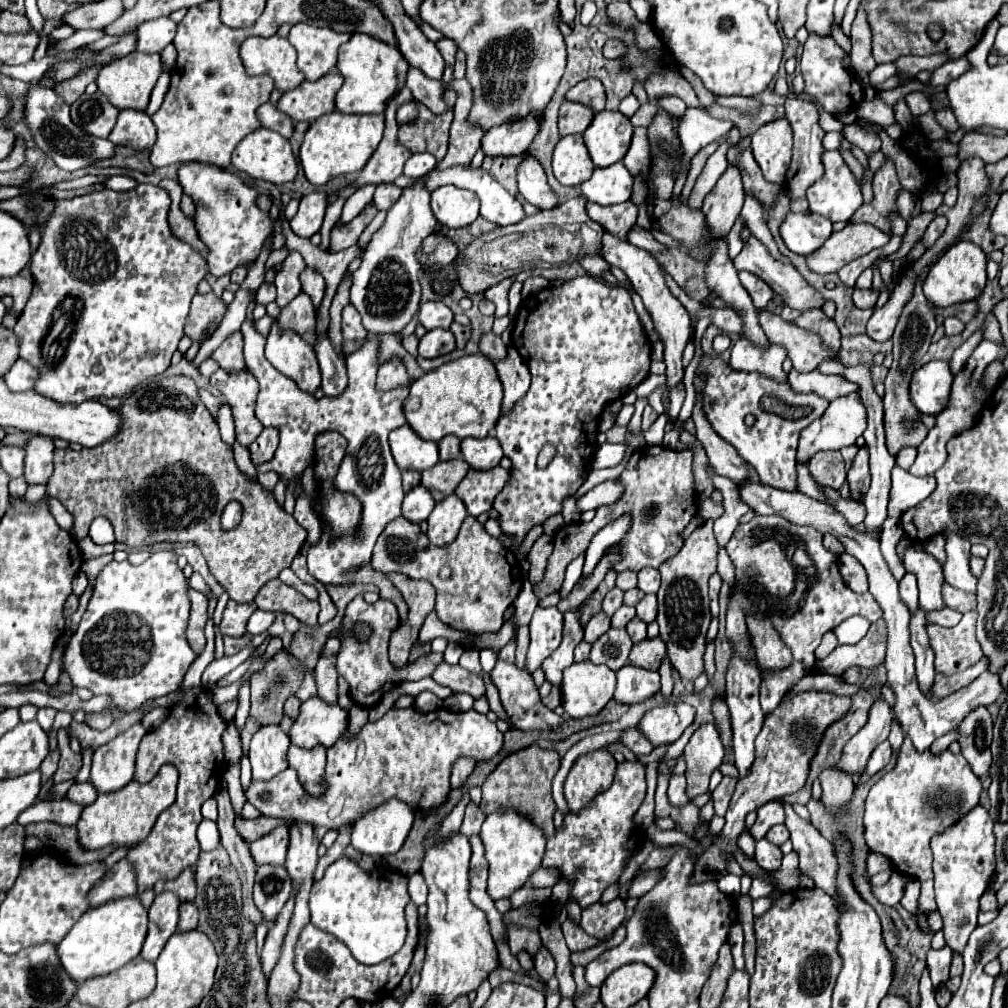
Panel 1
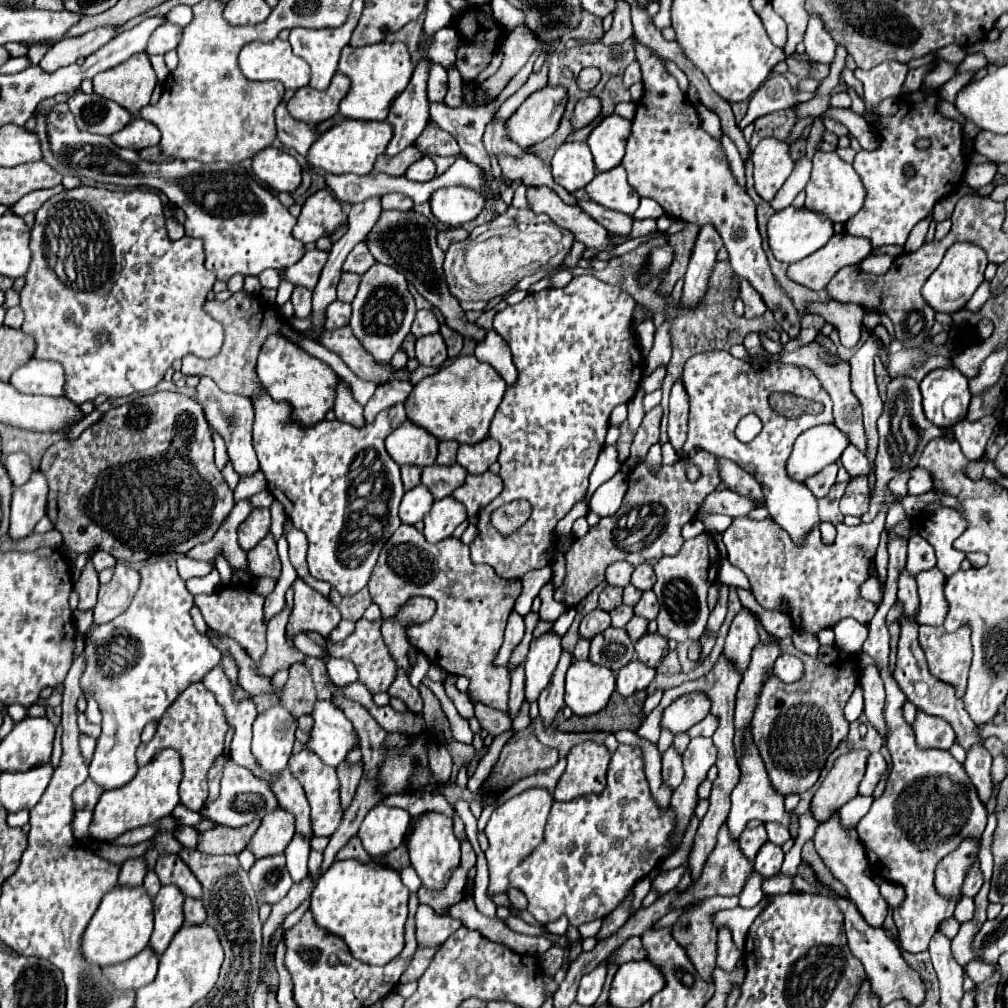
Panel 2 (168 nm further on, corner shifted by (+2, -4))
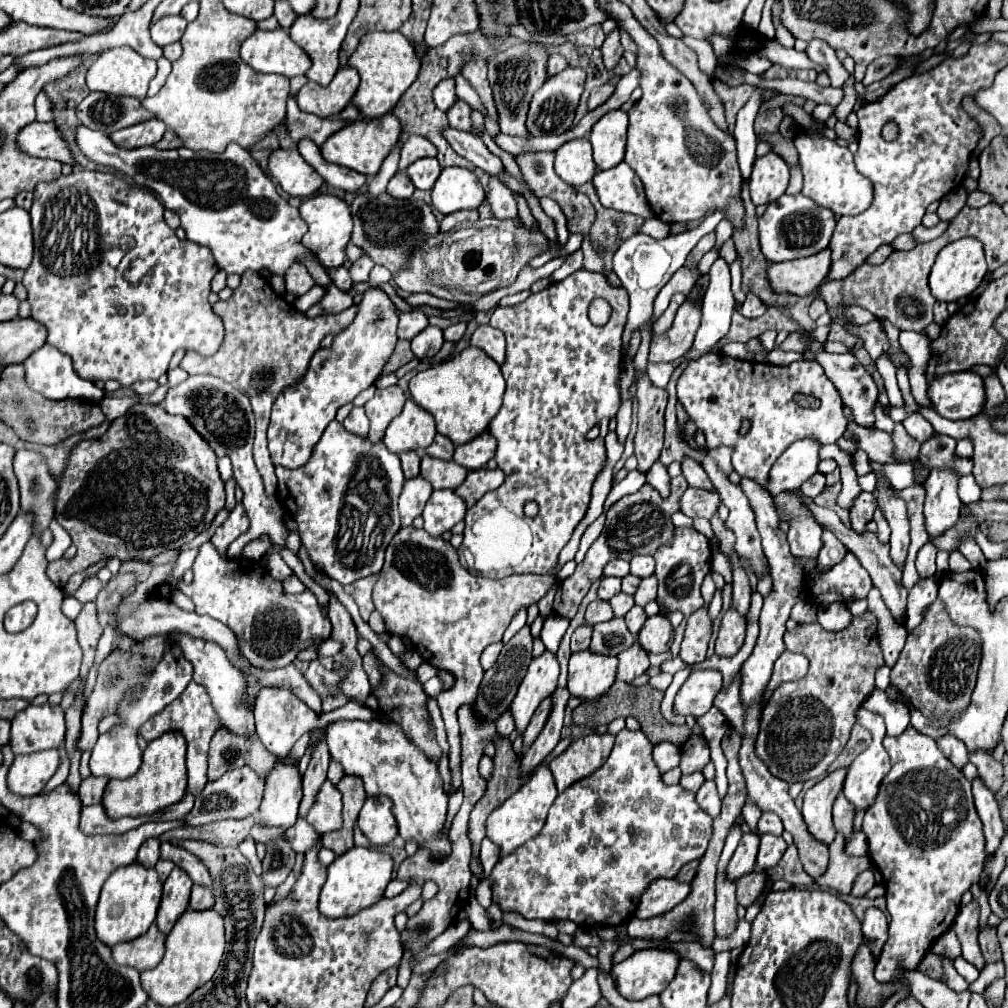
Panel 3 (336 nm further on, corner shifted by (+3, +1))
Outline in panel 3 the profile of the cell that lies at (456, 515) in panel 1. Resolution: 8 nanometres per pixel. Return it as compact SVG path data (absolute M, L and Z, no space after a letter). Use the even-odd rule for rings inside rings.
M451 489L433 491L431 499L423 509L425 531L431 533L433 537L439 537L441 533L449 531L455 523L463 521L465 511L467 511L465 501L457 497Z

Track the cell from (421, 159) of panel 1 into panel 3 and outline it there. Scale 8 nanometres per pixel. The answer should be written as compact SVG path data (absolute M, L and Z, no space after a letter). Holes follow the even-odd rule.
M419 159L407 169L407 175L417 189L433 189L439 173L441 167L437 159Z

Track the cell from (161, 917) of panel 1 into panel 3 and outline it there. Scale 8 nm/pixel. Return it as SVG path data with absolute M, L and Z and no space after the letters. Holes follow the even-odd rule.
M175 867L167 877L163 887L163 899L157 911L157 925L163 933L169 933L175 921L187 909L191 887L193 887L191 877L187 877L187 873L183 873L179 867Z

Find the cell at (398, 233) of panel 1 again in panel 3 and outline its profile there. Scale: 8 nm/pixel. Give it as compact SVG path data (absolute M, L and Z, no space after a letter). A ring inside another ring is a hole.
M367 289L363 293L355 321L333 339L329 349L319 349L313 355L301 383L285 389L277 397L269 423L269 453L273 465L297 469L311 459L313 447L325 427L335 419L339 407L351 403L381 375L397 343L397 321L395 305L381 289Z

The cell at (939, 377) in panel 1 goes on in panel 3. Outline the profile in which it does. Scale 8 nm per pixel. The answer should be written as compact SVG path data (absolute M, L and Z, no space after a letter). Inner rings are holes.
M973 371L949 373L929 383L929 399L945 419L971 419L985 407L985 385Z

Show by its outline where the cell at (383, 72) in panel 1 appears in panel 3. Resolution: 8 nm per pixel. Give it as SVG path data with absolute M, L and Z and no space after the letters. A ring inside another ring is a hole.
M399 31L393 33L367 33L361 37L355 53L349 59L349 65L355 67L361 75L361 85L353 97L353 105L361 111L361 117L383 117L391 113L401 95L411 87L421 69L421 57L415 51L413 43L407 41Z

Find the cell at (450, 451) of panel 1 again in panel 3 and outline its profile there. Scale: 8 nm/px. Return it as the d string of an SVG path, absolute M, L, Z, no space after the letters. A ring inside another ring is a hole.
M437 433L437 435L435 435L435 441L425 449L425 453L431 455L431 457L437 457L437 459L451 461L451 459L453 459L453 449L455 449L453 441L447 439L445 435L439 435L439 433Z

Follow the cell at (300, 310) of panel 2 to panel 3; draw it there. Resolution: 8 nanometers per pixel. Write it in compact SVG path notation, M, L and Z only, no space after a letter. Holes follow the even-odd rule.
M301 263L291 265L291 269L287 269L285 283L287 283L287 291L295 293L295 295L303 295L315 285L315 281L311 279L311 275L307 273L307 269Z

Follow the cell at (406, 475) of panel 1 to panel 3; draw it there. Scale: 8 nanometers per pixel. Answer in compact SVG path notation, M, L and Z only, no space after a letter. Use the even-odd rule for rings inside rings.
M407 451L399 455L401 463L403 463L403 471L405 471L405 479L417 477L419 475L419 463L421 463L421 455L415 451Z

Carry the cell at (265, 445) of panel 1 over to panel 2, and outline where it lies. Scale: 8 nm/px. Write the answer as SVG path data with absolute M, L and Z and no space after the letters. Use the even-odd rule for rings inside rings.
M256 470L256 474L252 474L250 478L242 478L234 490L234 500L242 500L248 496L254 496L258 492L266 490L266 478L262 474L262 470Z

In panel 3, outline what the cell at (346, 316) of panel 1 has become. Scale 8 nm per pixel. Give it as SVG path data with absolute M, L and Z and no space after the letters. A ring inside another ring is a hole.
M333 283L325 285L325 295L307 311L307 317L317 317L321 313L341 313L353 305L353 295L339 291Z

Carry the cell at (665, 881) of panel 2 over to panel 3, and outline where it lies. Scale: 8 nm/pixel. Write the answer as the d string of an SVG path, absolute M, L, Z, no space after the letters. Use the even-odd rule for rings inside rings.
M691 861L691 863L687 863L687 865L685 865L685 867L679 871L677 881L691 883L691 881L693 881L693 877L695 877L695 873L697 873L697 867L699 867L699 861Z

